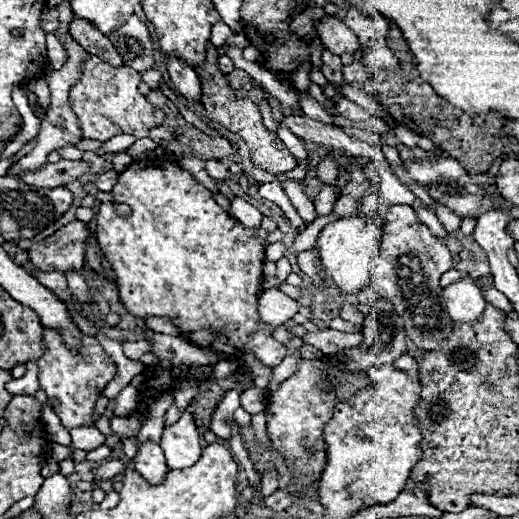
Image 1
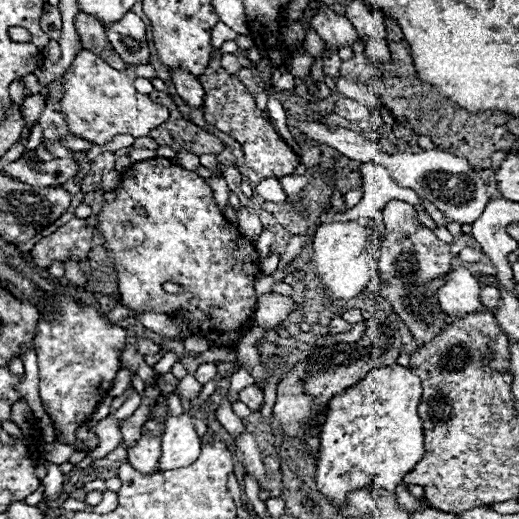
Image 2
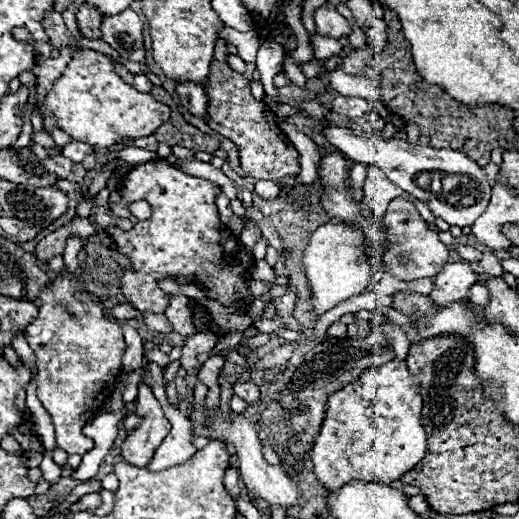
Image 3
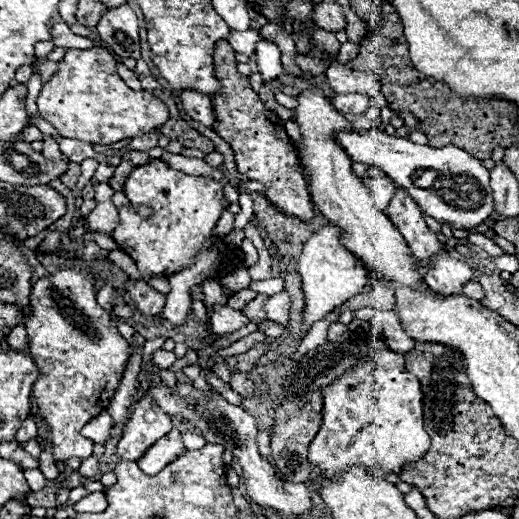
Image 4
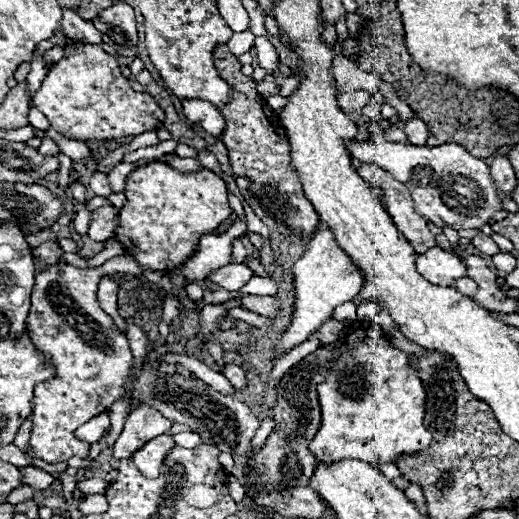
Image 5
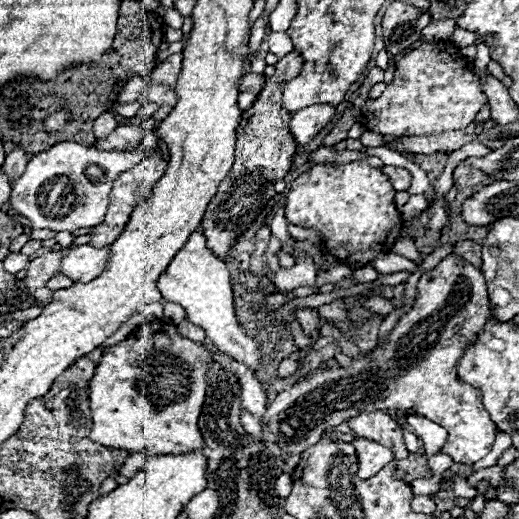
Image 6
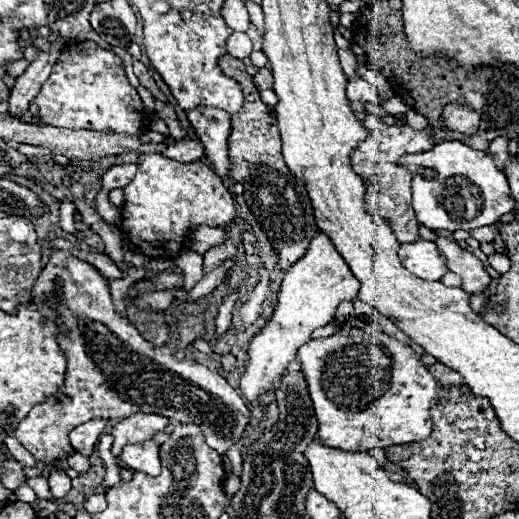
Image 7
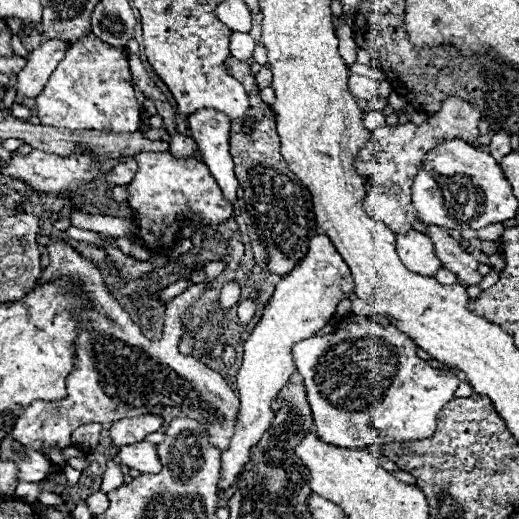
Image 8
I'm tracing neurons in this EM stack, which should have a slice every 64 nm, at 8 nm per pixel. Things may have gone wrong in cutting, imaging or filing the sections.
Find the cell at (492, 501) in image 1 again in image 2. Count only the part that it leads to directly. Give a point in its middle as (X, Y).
(511, 507)

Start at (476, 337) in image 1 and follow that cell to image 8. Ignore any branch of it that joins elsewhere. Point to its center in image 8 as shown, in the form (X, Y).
(475, 476)

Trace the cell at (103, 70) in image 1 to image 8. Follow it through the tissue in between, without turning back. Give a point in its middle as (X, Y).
(92, 90)

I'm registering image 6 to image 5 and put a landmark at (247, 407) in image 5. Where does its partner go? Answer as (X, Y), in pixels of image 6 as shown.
(271, 407)

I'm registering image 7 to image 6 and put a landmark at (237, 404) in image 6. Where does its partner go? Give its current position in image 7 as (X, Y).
(281, 404)

